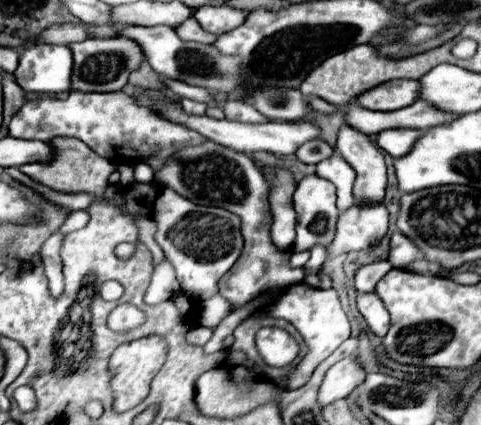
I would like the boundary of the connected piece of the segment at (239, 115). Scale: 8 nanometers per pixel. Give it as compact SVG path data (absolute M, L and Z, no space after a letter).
M229 100L223 106L225 116L229 120L237 120L237 122L269 122L261 112L257 112L251 104L243 102L243 100Z

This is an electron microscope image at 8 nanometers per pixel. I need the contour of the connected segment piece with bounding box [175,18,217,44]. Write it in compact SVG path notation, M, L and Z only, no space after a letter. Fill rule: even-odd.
M195 18L185 20L181 26L175 28L181 40L193 40L193 42L203 42L203 44L213 44L217 40L215 34L207 34L201 24L197 24Z

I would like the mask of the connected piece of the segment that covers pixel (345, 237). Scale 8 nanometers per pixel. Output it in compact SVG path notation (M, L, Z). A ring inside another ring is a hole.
M357 204L339 214L337 234L329 246L329 256L353 250L365 250L377 244L387 232L389 212L385 204L373 204L371 208L359 208Z

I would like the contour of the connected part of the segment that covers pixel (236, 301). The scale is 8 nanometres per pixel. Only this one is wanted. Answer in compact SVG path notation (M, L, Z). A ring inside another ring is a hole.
M213 142L185 148L177 152L165 164L165 168L157 172L155 182L161 188L173 188L177 194L193 200L195 204L213 204L241 218L241 234L245 238L243 254L239 256L237 264L219 280L219 294L227 298L233 308L247 304L265 290L283 290L289 284L297 284L303 280L303 270L289 266L293 252L277 248L271 240L273 218L269 210L269 184L247 154Z

